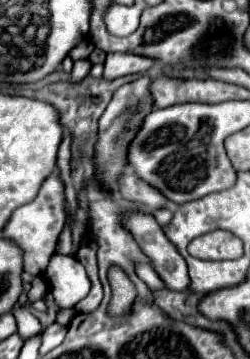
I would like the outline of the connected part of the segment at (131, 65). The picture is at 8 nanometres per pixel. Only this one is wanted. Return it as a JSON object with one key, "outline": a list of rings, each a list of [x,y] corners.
{"outline":[[[109,53],[105,59],[105,79],[115,79],[121,75],[131,75],[131,73],[143,73],[147,71],[155,61],[143,55],[135,53]]]}

